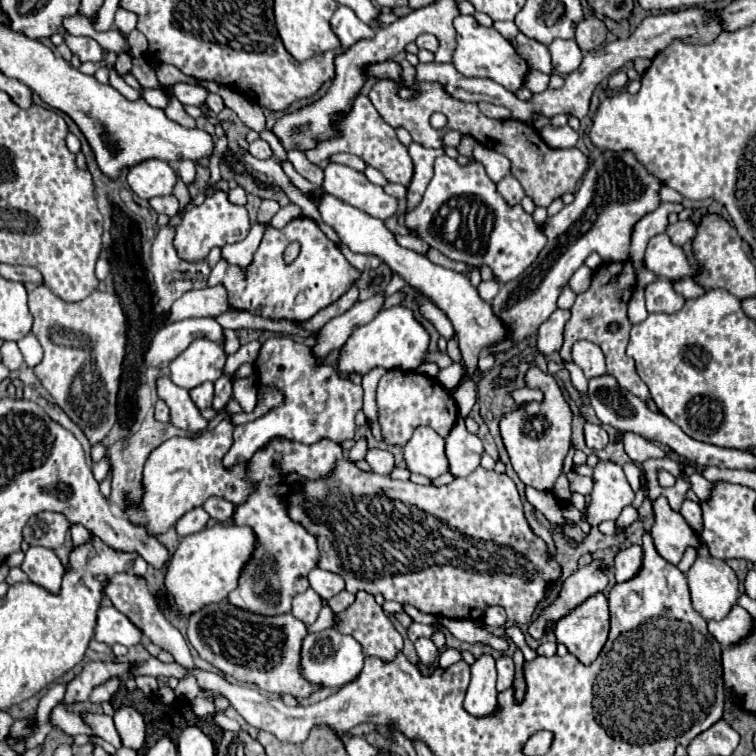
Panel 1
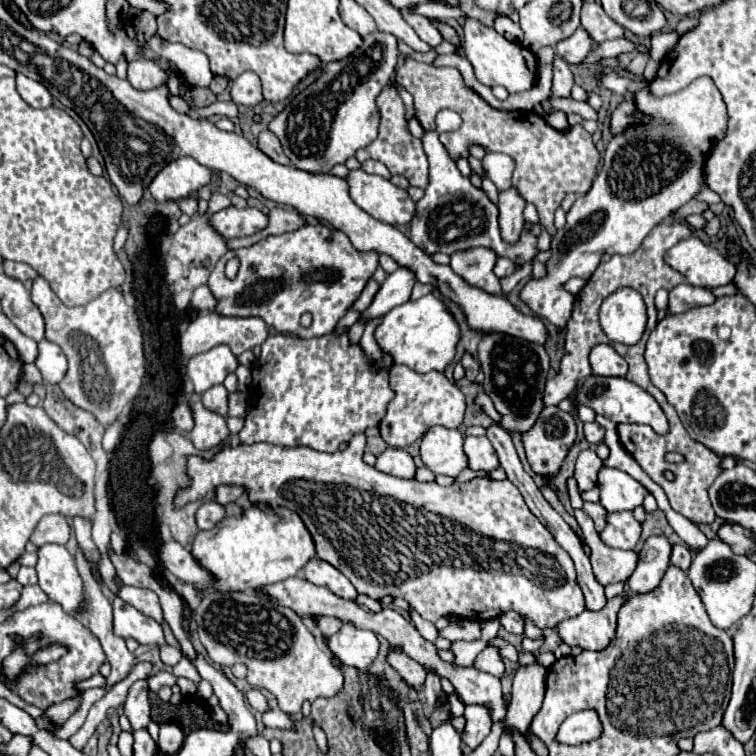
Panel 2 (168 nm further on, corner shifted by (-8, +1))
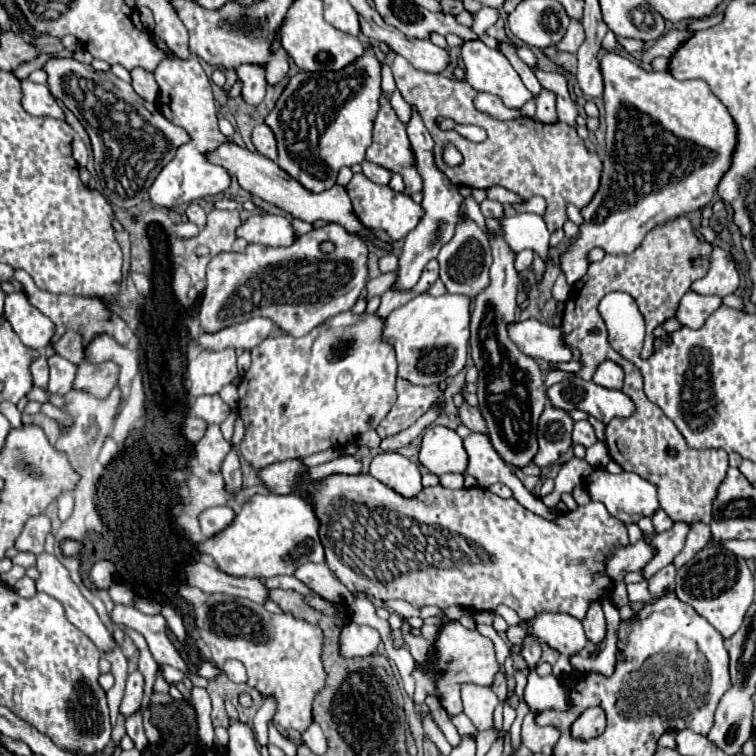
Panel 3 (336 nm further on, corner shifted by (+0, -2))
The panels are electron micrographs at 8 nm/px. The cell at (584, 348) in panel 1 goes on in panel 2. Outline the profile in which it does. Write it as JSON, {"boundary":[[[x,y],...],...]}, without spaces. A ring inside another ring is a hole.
{"boundary":[[[596,345],[590,353],[590,365],[594,375],[602,377],[624,377],[628,371],[628,363],[610,345]]]}

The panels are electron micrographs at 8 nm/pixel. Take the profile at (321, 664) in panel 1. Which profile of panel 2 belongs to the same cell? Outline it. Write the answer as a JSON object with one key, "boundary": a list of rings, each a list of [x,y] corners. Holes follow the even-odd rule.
{"boundary":[[[344,623],[342,629],[330,637],[328,651],[340,657],[344,665],[356,667],[360,671],[368,669],[370,663],[378,655],[378,637],[372,631],[364,631],[354,627],[352,623]]]}

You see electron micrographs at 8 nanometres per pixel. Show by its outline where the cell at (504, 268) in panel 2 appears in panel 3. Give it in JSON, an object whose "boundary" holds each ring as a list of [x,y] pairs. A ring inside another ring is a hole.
{"boundary":[[[522,250],[522,252],[518,252],[518,256],[516,256],[516,272],[528,270],[530,264],[532,264],[532,250]]]}

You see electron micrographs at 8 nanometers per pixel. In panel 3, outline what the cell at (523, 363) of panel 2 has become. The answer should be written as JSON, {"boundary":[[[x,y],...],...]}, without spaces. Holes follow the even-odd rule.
{"boundary":[[[486,218],[486,228],[490,232],[488,238],[494,256],[494,262],[490,266],[490,286],[476,296],[476,306],[470,322],[470,332],[472,332],[470,354],[474,366],[478,368],[478,382],[476,382],[478,410],[482,412],[488,424],[492,446],[502,456],[502,460],[516,468],[522,468],[528,462],[532,462],[538,450],[536,424],[546,404],[546,392],[538,362],[522,354],[506,332],[506,324],[516,320],[516,310],[518,310],[516,304],[518,272],[514,270],[516,254],[504,240],[500,218]]]}

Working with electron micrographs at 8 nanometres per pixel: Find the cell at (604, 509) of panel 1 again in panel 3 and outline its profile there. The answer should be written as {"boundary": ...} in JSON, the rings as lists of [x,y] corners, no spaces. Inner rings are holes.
{"boundary":[[[596,468],[588,478],[586,478],[586,488],[592,500],[598,500],[606,506],[606,510],[622,520],[624,524],[628,522],[638,522],[642,516],[652,516],[660,504],[656,498],[656,486],[650,484],[648,480],[640,478],[638,474],[632,472],[622,472],[622,474],[610,474],[606,468]]]}

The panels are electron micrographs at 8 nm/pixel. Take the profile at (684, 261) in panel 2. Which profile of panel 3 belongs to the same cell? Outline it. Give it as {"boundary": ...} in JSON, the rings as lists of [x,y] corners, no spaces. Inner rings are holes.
{"boundary":[[[714,246],[712,254],[708,256],[708,262],[710,262],[708,274],[692,282],[692,290],[698,294],[714,294],[720,298],[736,292],[740,284],[740,276],[732,254]]]}

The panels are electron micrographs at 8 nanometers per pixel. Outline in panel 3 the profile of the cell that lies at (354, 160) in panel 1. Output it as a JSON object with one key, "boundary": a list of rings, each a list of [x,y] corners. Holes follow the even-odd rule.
{"boundary":[[[368,160],[362,162],[362,174],[364,174],[368,180],[376,182],[376,184],[388,184],[388,180],[390,180],[390,176],[392,176],[388,170],[384,170],[382,166],[376,166],[376,164],[368,162]]]}

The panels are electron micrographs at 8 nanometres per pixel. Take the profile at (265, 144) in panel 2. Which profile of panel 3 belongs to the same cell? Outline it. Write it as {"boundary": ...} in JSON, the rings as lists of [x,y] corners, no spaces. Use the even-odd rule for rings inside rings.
{"boundary":[[[260,124],[252,130],[252,144],[256,146],[256,150],[262,156],[266,156],[270,160],[276,160],[276,140],[274,140],[272,130],[266,124]]]}

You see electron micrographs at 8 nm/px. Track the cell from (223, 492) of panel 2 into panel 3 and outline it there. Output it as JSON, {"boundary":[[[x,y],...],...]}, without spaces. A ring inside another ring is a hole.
{"boundary":[[[230,450],[230,454],[224,458],[220,472],[224,476],[224,486],[230,494],[236,494],[238,490],[242,490],[242,472],[240,472],[240,460],[236,450]]]}

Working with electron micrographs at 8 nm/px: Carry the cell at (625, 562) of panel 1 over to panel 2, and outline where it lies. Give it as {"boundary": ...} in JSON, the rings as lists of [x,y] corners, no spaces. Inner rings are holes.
{"boundary":[[[654,535],[646,539],[644,549],[640,551],[640,563],[628,579],[628,587],[634,595],[648,593],[658,587],[670,565],[670,553],[672,545],[666,535]]]}

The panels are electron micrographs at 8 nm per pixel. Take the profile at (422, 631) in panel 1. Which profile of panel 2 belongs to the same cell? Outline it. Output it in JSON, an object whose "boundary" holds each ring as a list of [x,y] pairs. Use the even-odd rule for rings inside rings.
{"boundary":[[[462,619],[460,623],[450,623],[440,635],[446,635],[450,641],[476,641],[480,639],[480,623],[472,619]]]}

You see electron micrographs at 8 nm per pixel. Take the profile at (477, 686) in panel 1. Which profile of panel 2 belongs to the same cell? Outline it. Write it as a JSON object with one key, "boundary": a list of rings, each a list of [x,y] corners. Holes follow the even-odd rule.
{"boundary":[[[476,705],[466,707],[464,719],[466,719],[466,725],[462,731],[462,743],[468,751],[474,751],[490,733],[492,719],[488,719],[488,711],[484,711],[484,707],[476,707]]]}

